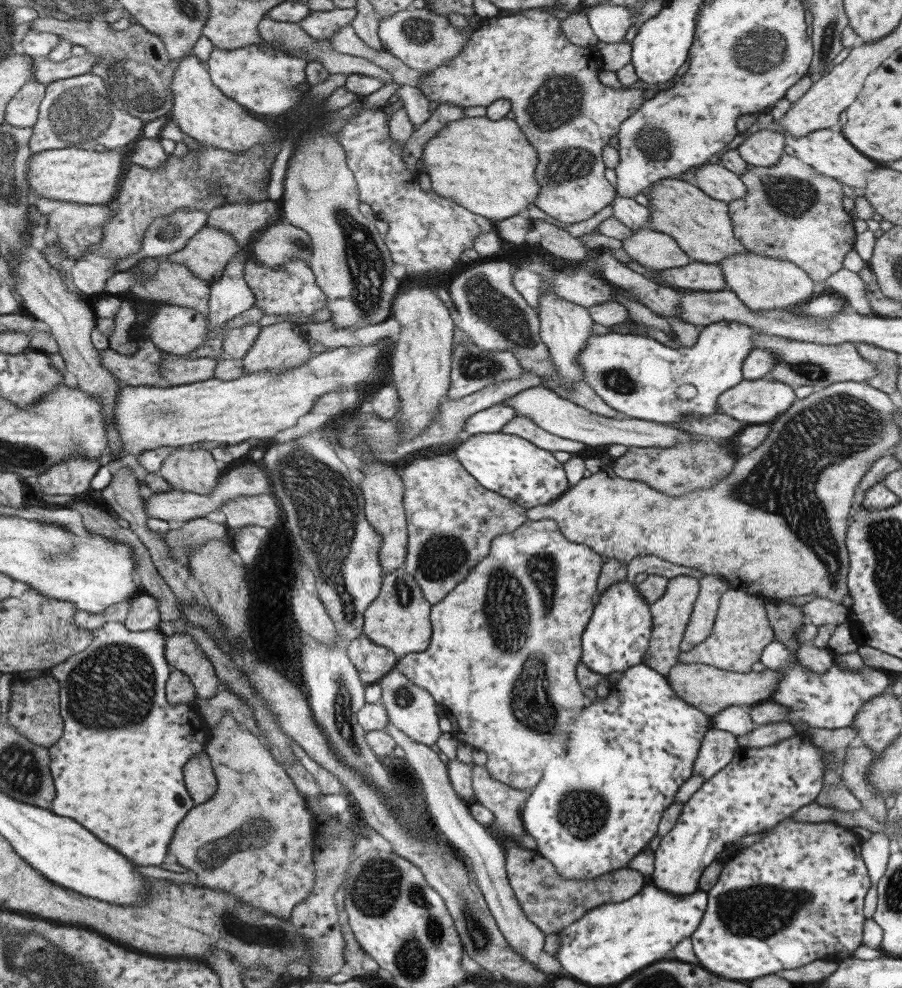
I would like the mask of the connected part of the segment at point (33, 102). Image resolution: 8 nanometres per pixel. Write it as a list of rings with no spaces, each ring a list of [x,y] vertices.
[[[27,81],[5,105],[4,122],[19,128],[32,127],[44,92],[45,86],[40,81]]]

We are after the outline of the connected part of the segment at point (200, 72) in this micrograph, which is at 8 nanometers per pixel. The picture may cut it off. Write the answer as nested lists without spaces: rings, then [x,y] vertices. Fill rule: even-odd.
[[[189,54],[173,62],[171,77],[172,107],[169,118],[187,136],[194,138],[199,145],[223,148],[229,152],[243,152],[255,144],[267,144],[271,131],[261,122],[253,120],[253,115],[234,100],[226,98],[215,86],[211,85],[206,63],[195,55]]]

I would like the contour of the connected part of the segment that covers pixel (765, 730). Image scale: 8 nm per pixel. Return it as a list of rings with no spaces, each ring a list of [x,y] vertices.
[[[783,720],[755,726],[751,732],[736,736],[739,747],[761,748],[794,735],[793,726]]]

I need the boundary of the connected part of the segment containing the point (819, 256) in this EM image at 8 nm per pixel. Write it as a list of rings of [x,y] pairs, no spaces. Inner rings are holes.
[[[783,152],[779,160],[768,167],[747,165],[738,176],[746,191],[741,198],[726,203],[734,237],[747,251],[771,258],[788,260],[815,282],[825,280],[842,267],[843,257],[854,248],[855,231],[849,212],[841,207],[841,185],[834,179],[814,171],[808,164]]]

